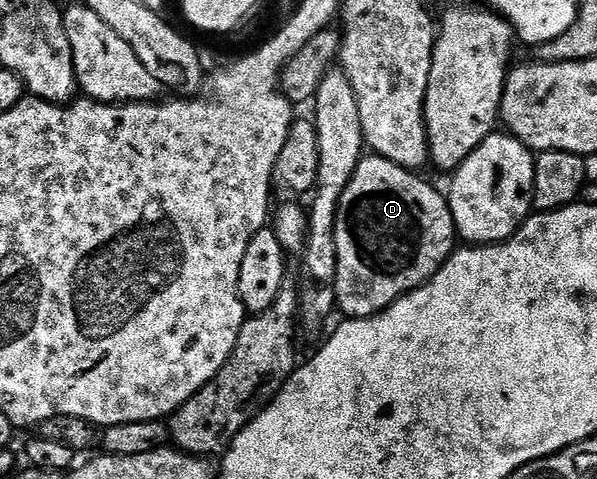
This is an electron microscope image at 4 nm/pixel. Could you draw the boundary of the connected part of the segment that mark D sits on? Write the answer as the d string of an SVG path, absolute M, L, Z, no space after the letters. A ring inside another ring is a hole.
M375 153L365 154L358 169L354 169L346 191L338 201L334 225L334 245L338 245L336 306L341 316L349 319L372 318L432 279L452 252L457 250L456 226L445 192L431 187L416 175L419 174L415 170Z

